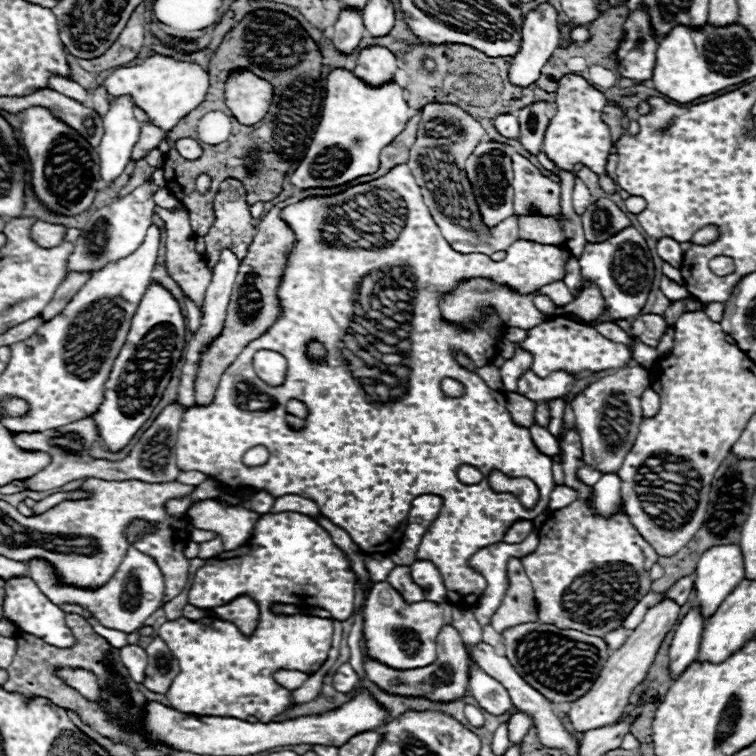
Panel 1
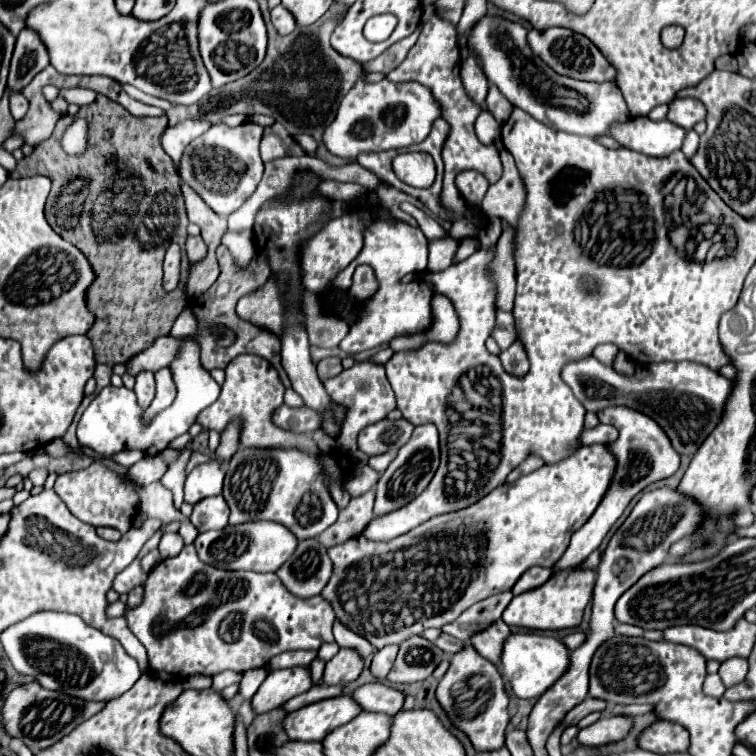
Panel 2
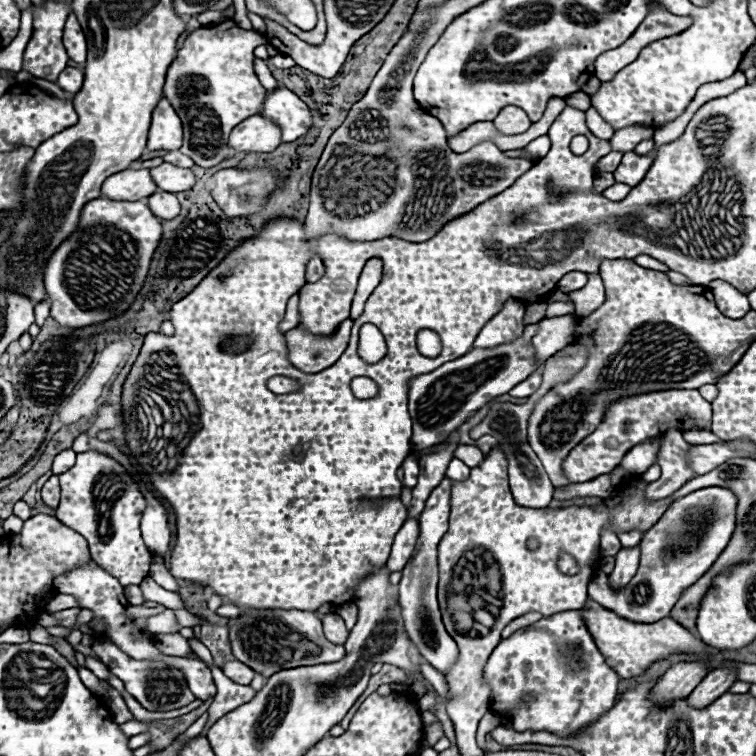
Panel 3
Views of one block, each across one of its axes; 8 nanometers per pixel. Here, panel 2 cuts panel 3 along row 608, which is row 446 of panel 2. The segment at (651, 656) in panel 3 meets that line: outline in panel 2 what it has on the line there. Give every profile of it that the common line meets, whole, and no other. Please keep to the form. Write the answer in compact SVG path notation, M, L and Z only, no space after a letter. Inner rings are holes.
M606 444L580 446L572 452L572 456L560 460L558 464L544 464L536 472L520 476L512 484L506 482L498 486L470 508L430 518L394 540L374 542L364 536L350 538L344 544L328 548L334 572L322 590L322 596L332 604L336 618L342 624L364 636L378 650L388 644L400 644L408 640L408 636L422 634L426 628L442 628L444 624L456 620L472 604L492 594L512 590L516 580L528 568L552 568L568 548L572 532L584 526L602 502L614 470L616 458L608 452Z

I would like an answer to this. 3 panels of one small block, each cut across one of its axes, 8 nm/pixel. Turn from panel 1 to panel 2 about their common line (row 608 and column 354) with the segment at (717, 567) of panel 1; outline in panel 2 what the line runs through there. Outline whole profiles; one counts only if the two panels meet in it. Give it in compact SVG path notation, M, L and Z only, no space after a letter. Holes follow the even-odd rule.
M340 694L336 698L320 700L308 704L300 710L288 712L284 718L284 732L288 732L290 740L324 740L334 728L350 722L360 714L360 706L352 700L352 696Z

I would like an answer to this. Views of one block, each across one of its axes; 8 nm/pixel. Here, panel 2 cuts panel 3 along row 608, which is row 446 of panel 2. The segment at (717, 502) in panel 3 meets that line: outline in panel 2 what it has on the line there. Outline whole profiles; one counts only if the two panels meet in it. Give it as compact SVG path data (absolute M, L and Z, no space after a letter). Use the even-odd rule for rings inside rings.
M610 406L610 408L600 410L598 412L598 418L604 424L616 426L616 430L620 432L618 440L612 442L612 444L608 444L608 448L614 452L614 456L618 460L618 468L616 468L614 480L612 480L612 484L610 484L604 500L600 502L600 506L596 508L596 512L592 514L592 518L580 530L574 532L568 550L556 562L554 572L556 570L564 570L564 568L572 568L572 566L580 564L588 554L592 554L600 546L602 538L608 534L608 530L612 528L612 524L622 516L622 512L630 504L630 500L640 490L644 490L648 484L672 476L678 470L678 466L680 466L680 456L672 448L668 436L662 432L660 426L654 424L652 418L644 416L642 412L636 412L636 410L626 408L626 406Z

